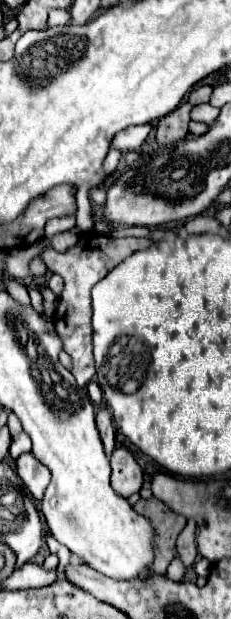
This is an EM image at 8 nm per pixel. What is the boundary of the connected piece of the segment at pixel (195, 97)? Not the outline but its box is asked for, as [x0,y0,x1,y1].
[188,84,212,106]

